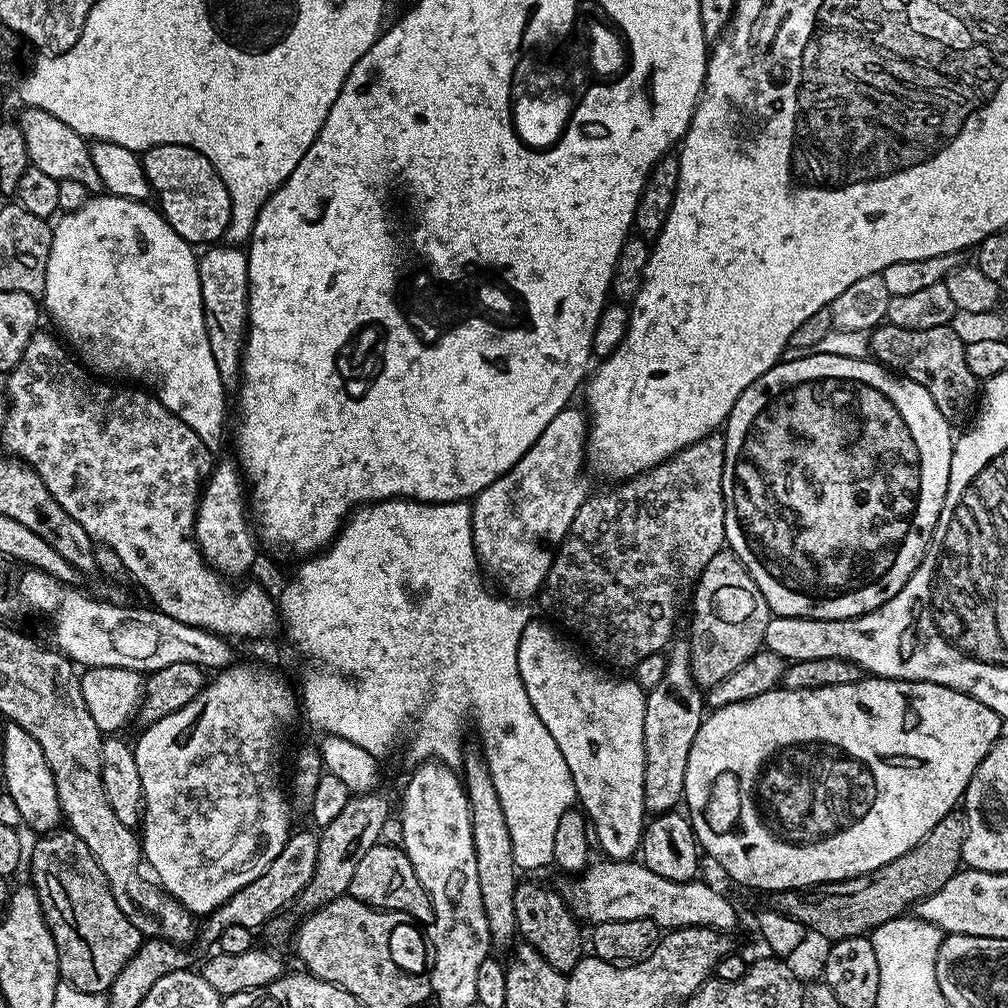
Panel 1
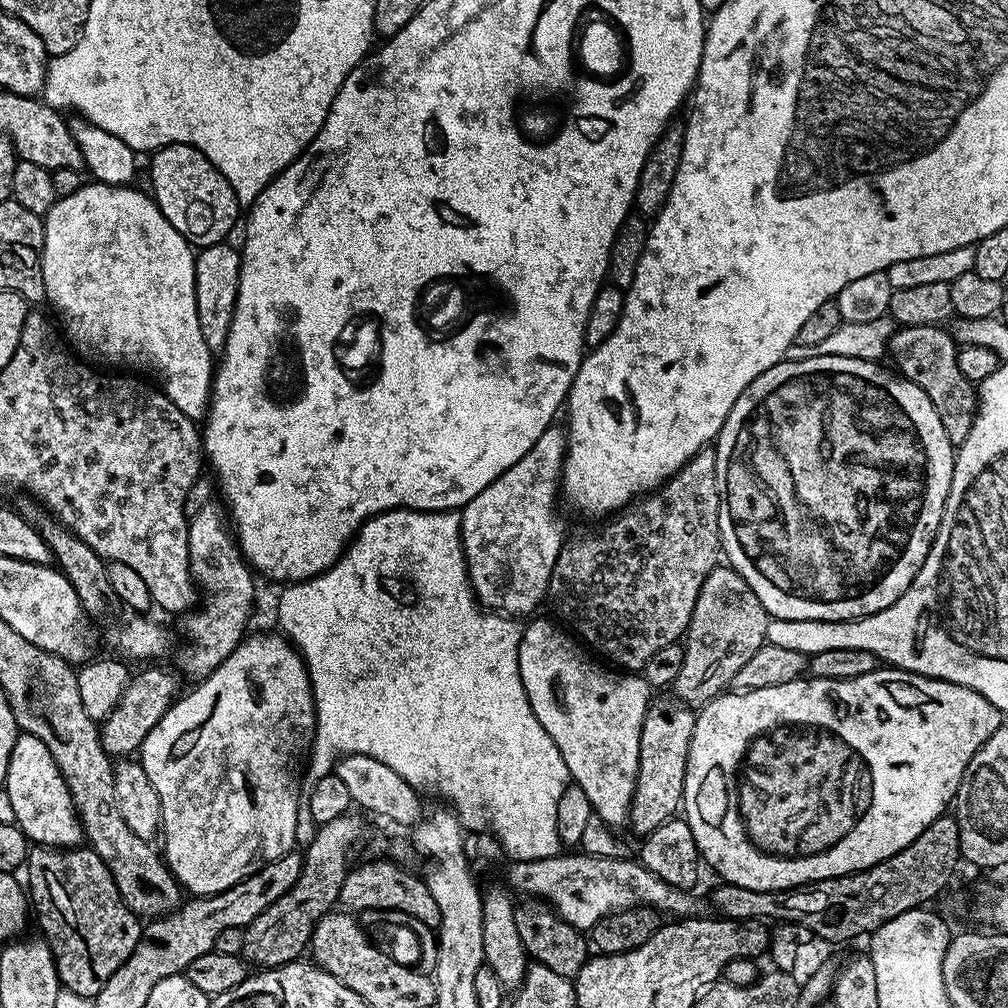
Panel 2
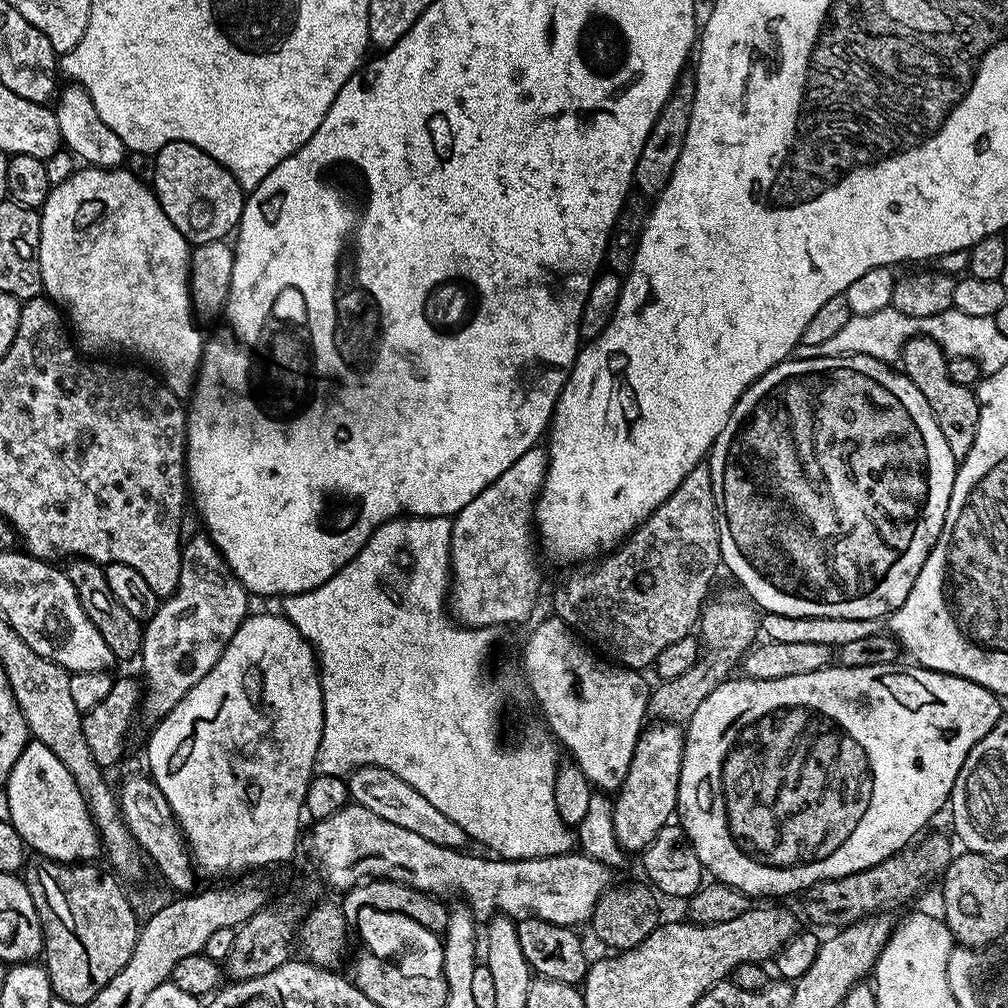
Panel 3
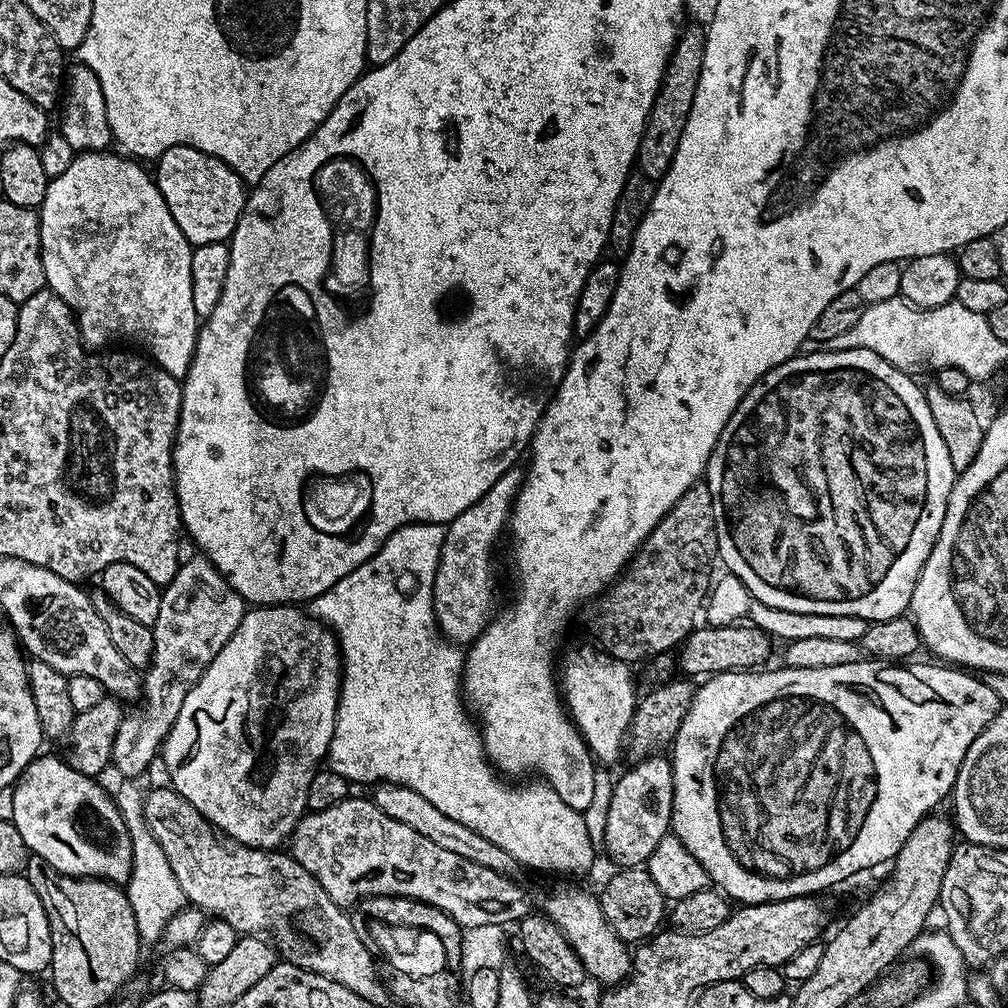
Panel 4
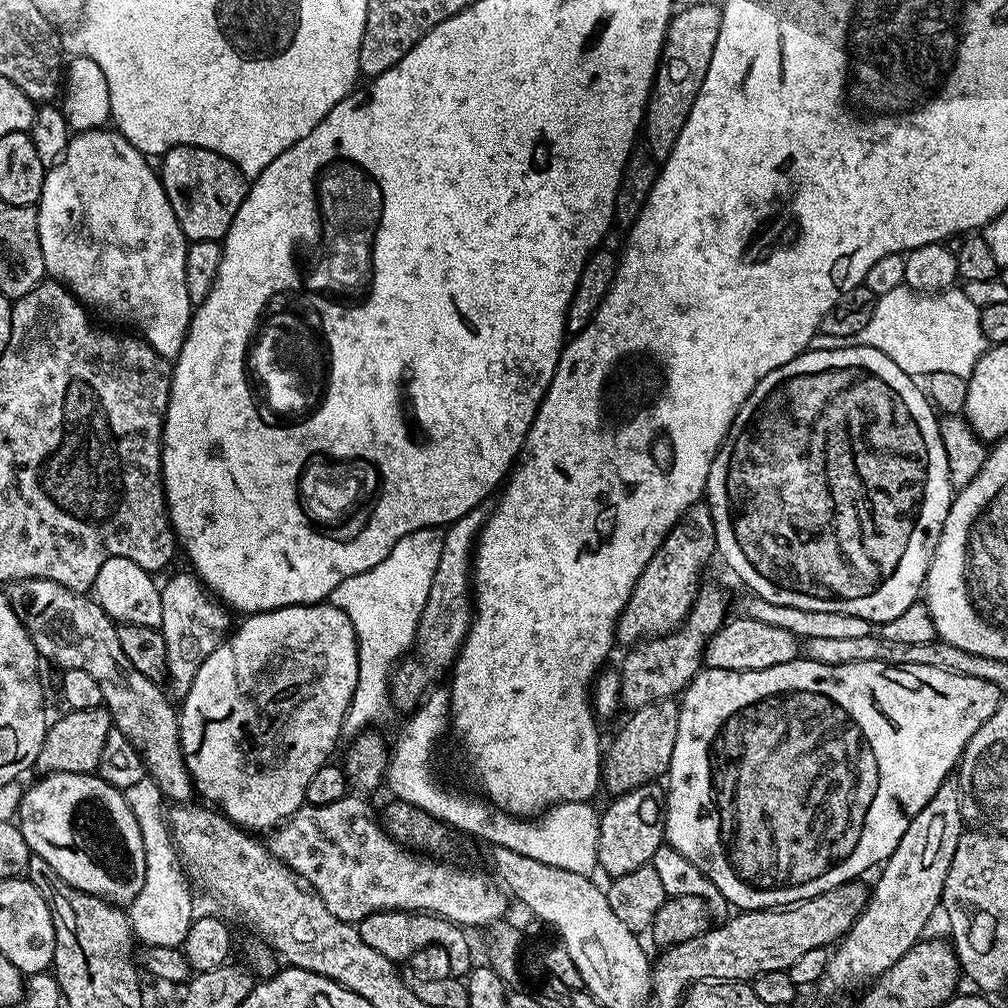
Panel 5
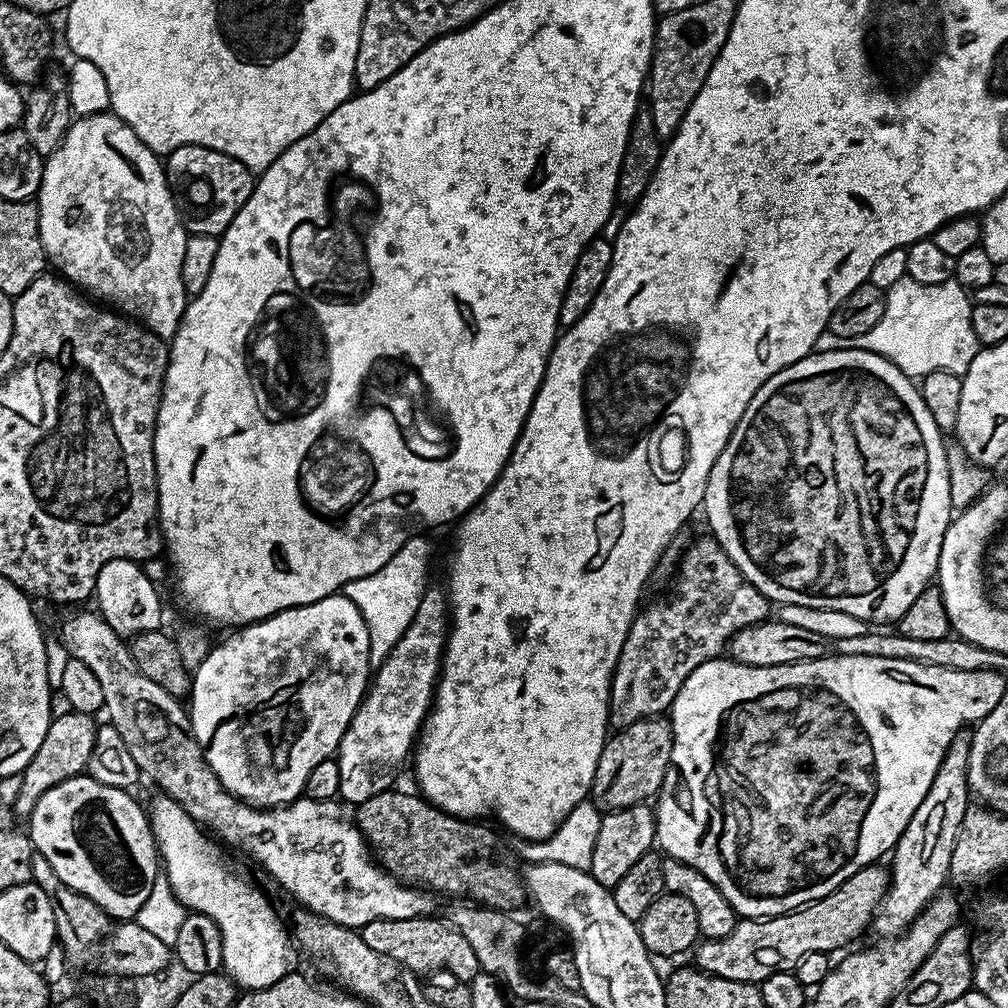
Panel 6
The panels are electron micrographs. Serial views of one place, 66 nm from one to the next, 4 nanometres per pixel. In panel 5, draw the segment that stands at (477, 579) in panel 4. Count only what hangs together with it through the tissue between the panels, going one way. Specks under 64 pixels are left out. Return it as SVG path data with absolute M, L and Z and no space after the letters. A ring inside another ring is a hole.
M481 506L462 514L462 518L443 529L442 554L438 558L438 570L434 570L430 594L426 597L426 606L418 622L416 643L412 645L410 654L396 665L390 677L390 700L393 705L419 705L429 689L439 681L436 679L451 669L464 639L468 637L468 628L472 625L474 615L472 557L476 537L483 530L489 515L489 509Z

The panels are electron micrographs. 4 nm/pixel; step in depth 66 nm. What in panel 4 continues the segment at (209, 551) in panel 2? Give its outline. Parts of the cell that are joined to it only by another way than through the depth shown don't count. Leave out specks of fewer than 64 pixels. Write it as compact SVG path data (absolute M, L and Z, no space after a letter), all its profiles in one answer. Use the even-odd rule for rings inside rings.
M203 554L195 555L189 560L187 557L181 563L174 578L170 583L163 585L160 593L158 618L151 625L154 634L154 654L142 676L142 703L138 706L141 708L124 715L118 726L118 734L114 734L110 764L113 769L116 767L117 777L142 775L152 768L152 759L161 755L163 742L178 718L178 710L182 710L182 702L186 702L186 694L190 694L190 690L196 685L198 678L202 678L210 662L214 662L218 650L222 650L222 646L230 642L234 630L238 630L244 617L246 602Z

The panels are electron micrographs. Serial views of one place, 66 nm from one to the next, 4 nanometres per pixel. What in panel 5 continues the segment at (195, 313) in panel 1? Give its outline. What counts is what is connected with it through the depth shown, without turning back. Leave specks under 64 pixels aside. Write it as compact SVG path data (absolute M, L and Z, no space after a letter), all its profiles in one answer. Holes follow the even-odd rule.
M111 127L90 129L88 132L76 132L69 139L68 149L64 151L64 158L53 168L47 169L42 186L42 194L36 217L38 218L38 234L42 242L42 258L44 259L45 273L56 283L64 285L81 304L89 309L101 312L108 320L117 320L125 324L125 329L131 330L145 340L158 355L165 358L175 358L182 350L182 342L188 333L188 327L192 321L194 305L186 294L186 254L189 241L180 228L178 218L166 198L166 190L160 185L160 177L157 169L150 165L149 157L136 149L120 132Z

